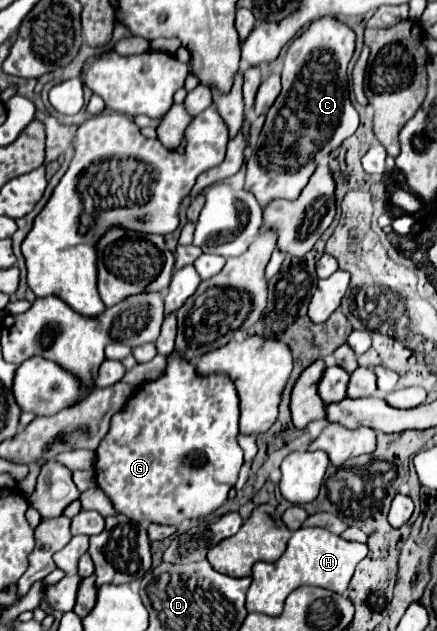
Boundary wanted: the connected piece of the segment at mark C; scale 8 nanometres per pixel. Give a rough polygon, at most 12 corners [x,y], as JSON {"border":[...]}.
{"border":[[334,17],[298,35],[246,167],[264,207],[296,199],[358,129]]}

